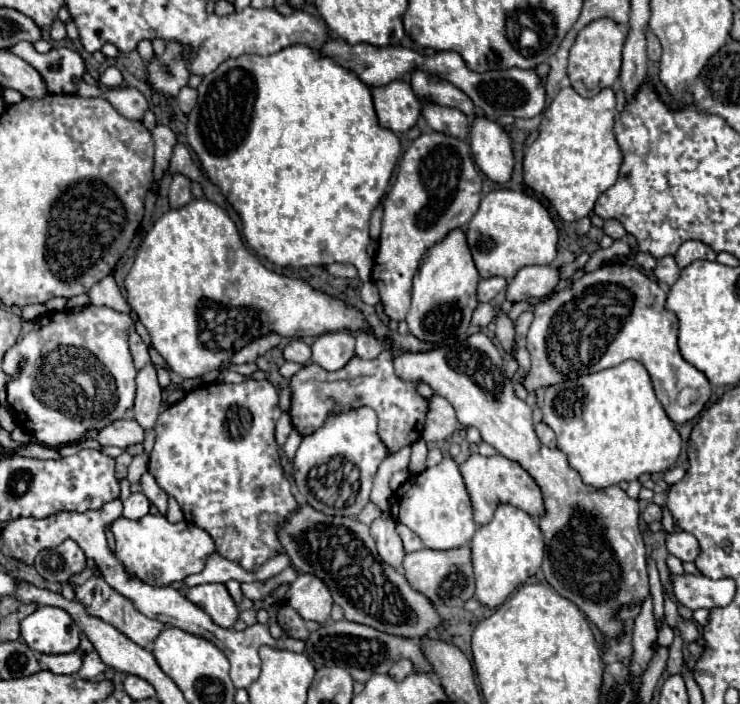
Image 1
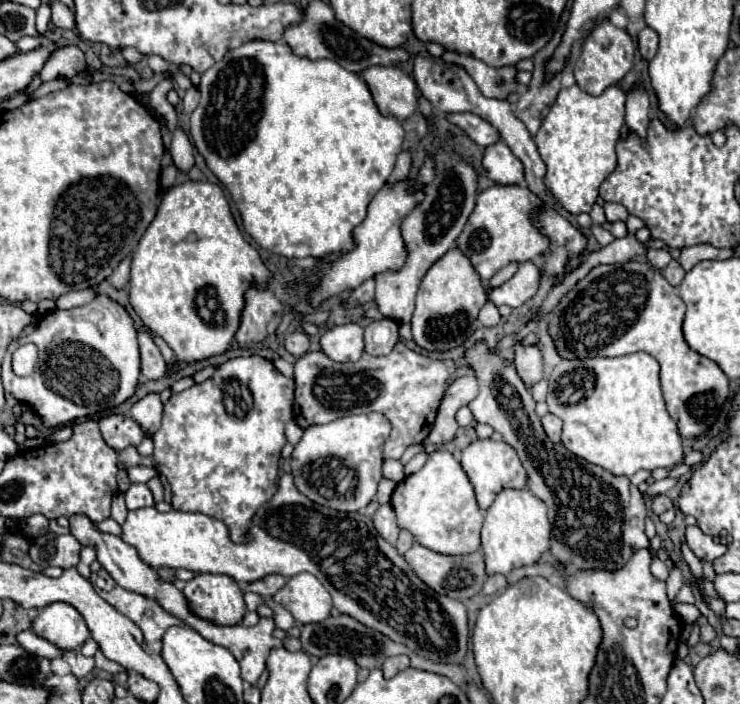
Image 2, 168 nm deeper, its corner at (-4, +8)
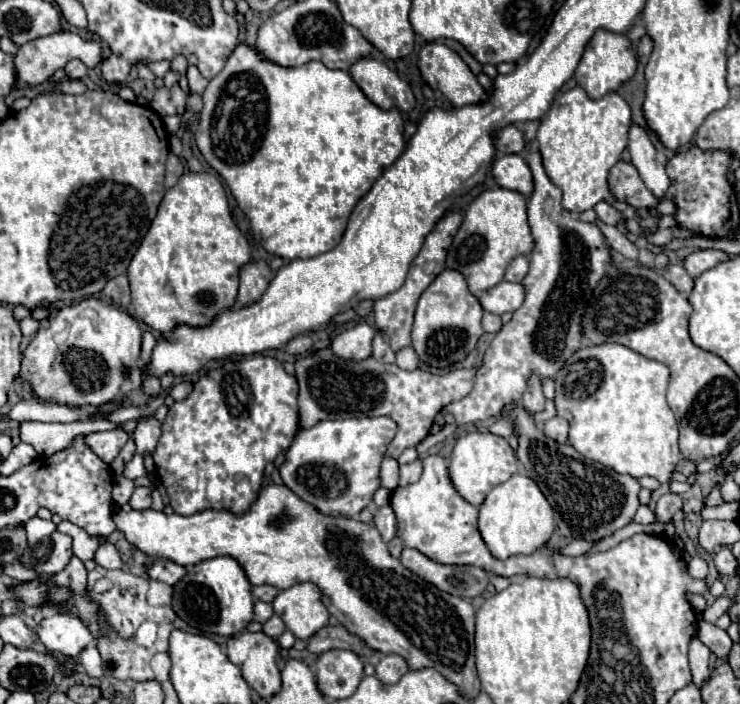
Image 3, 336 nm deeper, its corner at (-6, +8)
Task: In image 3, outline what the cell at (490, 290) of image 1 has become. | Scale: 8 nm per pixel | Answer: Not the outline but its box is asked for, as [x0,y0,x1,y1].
[505,256,529,282]

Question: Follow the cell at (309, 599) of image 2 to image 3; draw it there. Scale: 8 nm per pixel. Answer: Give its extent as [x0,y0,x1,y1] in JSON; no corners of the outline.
[273,582,329,640]

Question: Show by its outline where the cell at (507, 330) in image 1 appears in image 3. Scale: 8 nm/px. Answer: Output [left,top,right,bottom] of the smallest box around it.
[521,376,545,414]

